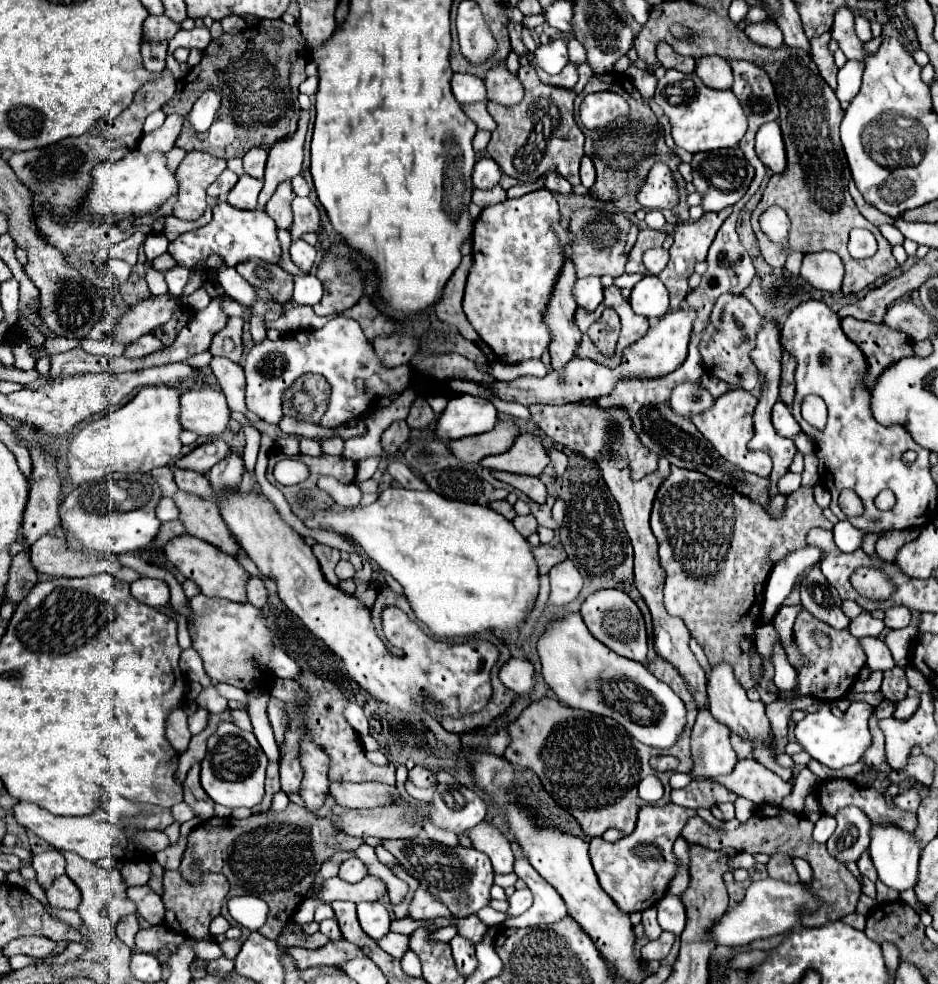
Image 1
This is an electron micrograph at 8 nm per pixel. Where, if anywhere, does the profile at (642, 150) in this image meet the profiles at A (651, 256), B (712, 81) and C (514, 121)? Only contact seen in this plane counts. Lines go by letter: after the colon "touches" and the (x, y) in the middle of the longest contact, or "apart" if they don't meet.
A: apart
B: apart
C: touches (584, 140)

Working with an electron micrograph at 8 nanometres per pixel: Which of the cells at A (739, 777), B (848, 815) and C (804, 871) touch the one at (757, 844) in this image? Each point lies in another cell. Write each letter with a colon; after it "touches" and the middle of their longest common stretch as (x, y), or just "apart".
A: touches (769, 804)
B: touches (833, 855)
C: touches (809, 866)

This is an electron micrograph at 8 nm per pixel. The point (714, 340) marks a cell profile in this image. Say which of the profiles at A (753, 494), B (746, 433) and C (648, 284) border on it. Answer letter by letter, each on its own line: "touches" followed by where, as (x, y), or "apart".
A: touches (700, 354)
B: touches (747, 390)
C: apart

